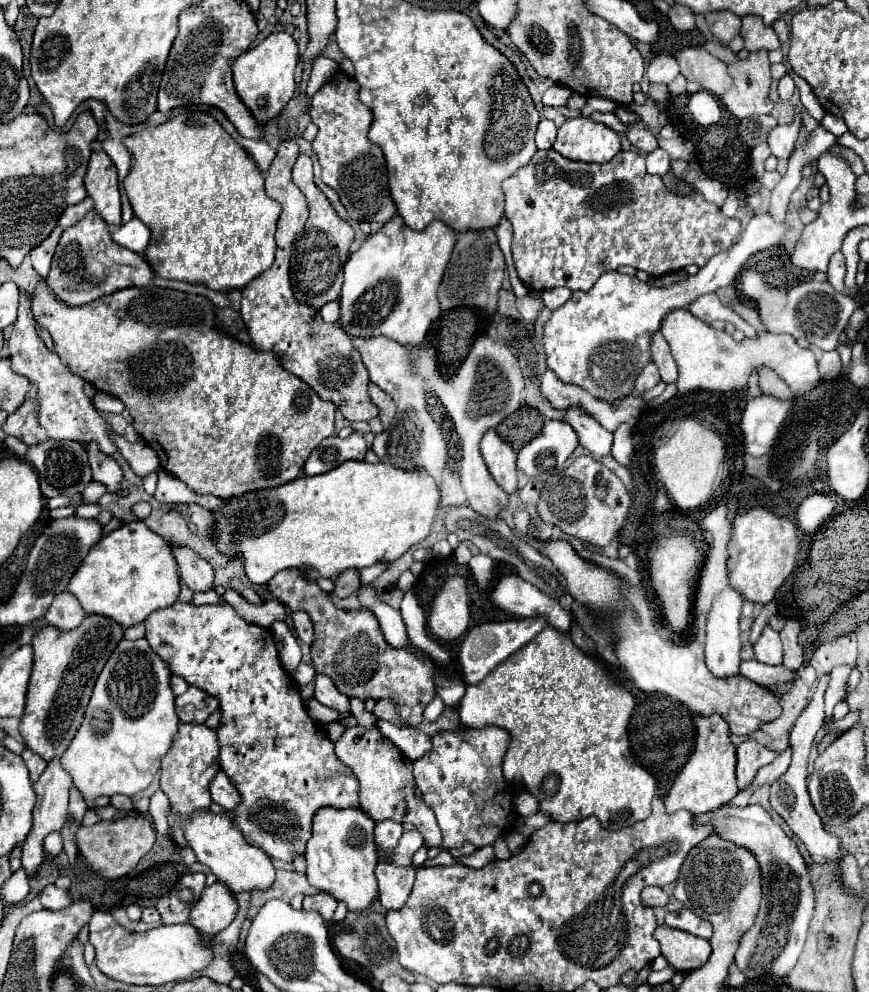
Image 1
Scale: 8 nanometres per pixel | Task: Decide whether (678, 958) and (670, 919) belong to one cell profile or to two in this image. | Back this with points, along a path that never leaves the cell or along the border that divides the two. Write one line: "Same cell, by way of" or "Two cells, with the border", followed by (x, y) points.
Two cells, with the border (663, 925), (690, 933), (691, 935), (697, 937), (701, 937), (701, 939), (709, 940)

